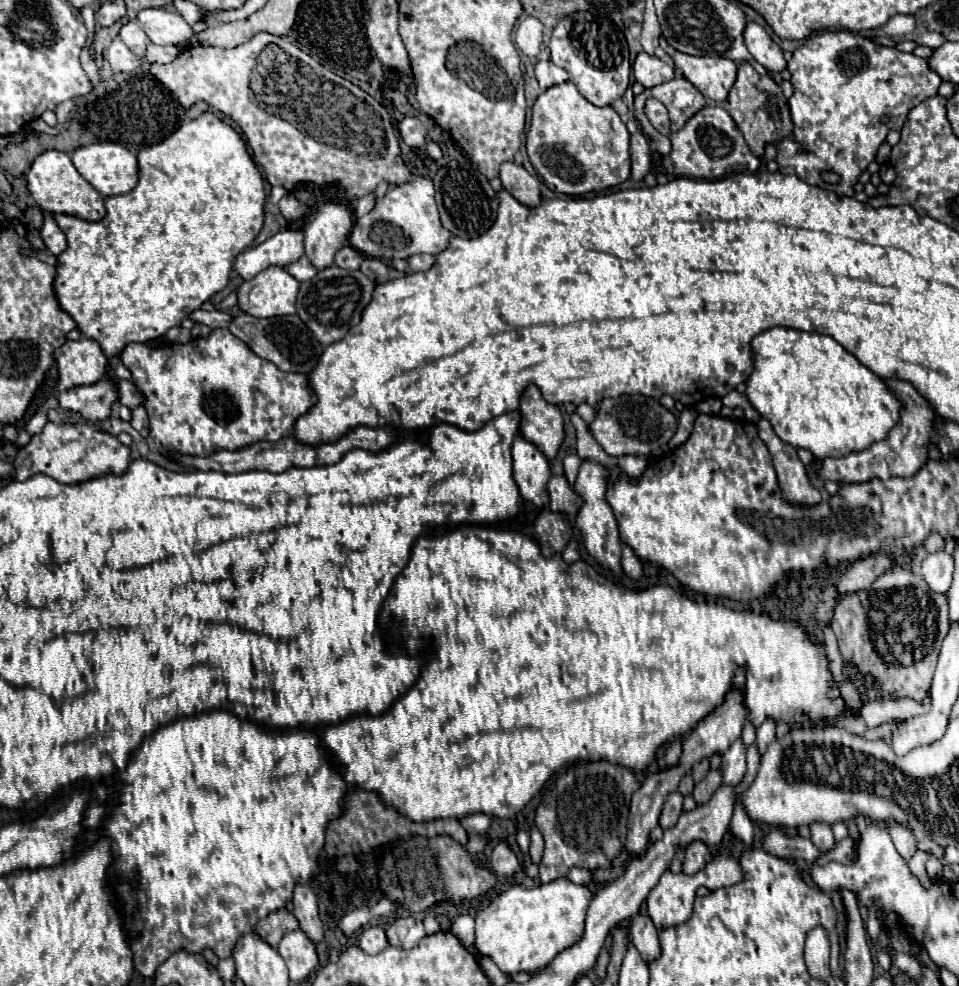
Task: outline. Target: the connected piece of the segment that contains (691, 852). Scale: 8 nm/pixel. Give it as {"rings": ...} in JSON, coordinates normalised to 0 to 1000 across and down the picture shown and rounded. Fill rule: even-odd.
{"rings":[[[729,852],[721,854],[714,862],[714,872],[712,872],[712,886],[723,888],[727,886],[731,880],[735,880],[735,876],[741,874],[741,866],[737,862],[737,858]]]}

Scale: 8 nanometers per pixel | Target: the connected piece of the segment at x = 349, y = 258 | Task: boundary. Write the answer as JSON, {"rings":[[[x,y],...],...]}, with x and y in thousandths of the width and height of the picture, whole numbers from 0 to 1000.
{"rings":[[[358,249],[349,258],[349,270],[360,272],[360,274],[374,274],[376,266],[379,266],[379,258],[370,256],[370,252],[366,252],[366,249]]]}

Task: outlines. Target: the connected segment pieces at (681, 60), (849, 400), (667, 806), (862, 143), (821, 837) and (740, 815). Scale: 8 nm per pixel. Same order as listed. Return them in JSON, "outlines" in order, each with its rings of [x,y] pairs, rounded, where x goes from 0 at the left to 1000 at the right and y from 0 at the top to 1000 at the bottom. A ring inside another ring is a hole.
{"outlines":[[[[704,53],[700,57],[702,67],[737,99],[737,103],[752,105],[769,75],[769,65],[758,59],[741,59],[741,57],[716,57],[712,53]]],[[[808,331],[794,337],[783,347],[785,353],[785,377],[779,383],[777,402],[781,410],[804,428],[808,440],[827,454],[844,456],[852,467],[879,465],[887,458],[902,456],[910,448],[917,448],[933,432],[937,408],[925,396],[914,379],[902,373],[889,359],[885,359],[867,341],[835,337],[827,333]]],[[[700,803],[696,805],[693,809],[693,815],[691,815],[691,822],[689,822],[689,828],[687,828],[687,838],[691,842],[696,840],[702,840],[710,828],[710,813],[712,813],[712,807],[708,803]]],[[[852,32],[837,47],[827,53],[823,61],[827,97],[823,99],[823,112],[827,122],[827,138],[810,146],[810,166],[814,176],[829,176],[835,183],[842,183],[846,189],[856,189],[869,193],[875,199],[892,199],[889,189],[904,168],[912,162],[914,150],[927,136],[927,132],[940,132],[948,112],[962,101],[977,95],[981,85],[979,77],[967,69],[967,61],[952,55],[937,53],[933,49],[917,47],[900,37],[889,32]],[[919,118],[927,118],[927,124],[919,124]],[[856,174],[869,174],[877,181],[875,187],[862,187],[856,181]]],[[[848,834],[844,836],[844,846],[846,846],[846,854],[856,862],[856,864],[864,864],[871,858],[867,840],[858,834]]],[[[773,817],[766,819],[766,826],[764,826],[764,832],[762,832],[762,844],[764,848],[777,856],[777,860],[783,860],[785,856],[785,834],[781,832],[781,828],[777,826],[777,822]]]]}

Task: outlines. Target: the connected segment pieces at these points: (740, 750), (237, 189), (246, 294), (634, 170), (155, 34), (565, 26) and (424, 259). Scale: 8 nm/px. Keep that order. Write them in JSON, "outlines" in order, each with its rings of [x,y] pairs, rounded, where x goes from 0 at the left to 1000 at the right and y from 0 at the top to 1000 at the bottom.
{"outlines":[[[[766,751],[756,763],[754,763],[754,793],[769,797],[777,787],[777,755],[775,751]]],[[[220,112],[212,114],[203,122],[191,124],[170,144],[145,152],[143,164],[145,164],[143,189],[132,197],[114,199],[109,203],[112,205],[112,219],[107,223],[89,225],[89,223],[82,223],[78,219],[72,219],[72,217],[53,217],[55,223],[59,225],[59,229],[70,239],[70,254],[59,262],[62,268],[59,268],[59,282],[57,282],[57,300],[62,304],[62,310],[80,327],[80,333],[84,335],[87,341],[103,347],[103,351],[107,353],[107,357],[114,363],[122,361],[130,353],[130,349],[135,349],[135,347],[155,347],[155,345],[170,341],[176,333],[187,331],[189,325],[195,323],[199,314],[205,314],[222,298],[230,296],[239,286],[245,260],[251,258],[255,252],[260,252],[260,247],[268,241],[268,237],[274,231],[274,209],[276,209],[276,201],[278,201],[278,185],[276,185],[272,172],[268,170],[268,166],[264,164],[264,160],[260,158],[253,138],[241,126],[237,126],[228,118],[224,118]]],[[[281,270],[249,290],[249,312],[266,323],[308,318],[312,286],[291,270]]],[[[668,134],[658,136],[658,181],[668,183],[679,170],[679,152],[675,140]]],[[[180,5],[174,8],[149,9],[149,12],[145,12],[143,20],[147,22],[151,34],[160,45],[189,47],[201,37],[199,26],[191,20],[191,16]]],[[[597,12],[577,30],[572,41],[575,63],[593,73],[593,81],[620,108],[635,108],[648,99],[656,87],[656,47],[652,34],[635,20],[616,12]]],[[[433,258],[424,266],[426,266],[431,276],[445,276],[454,268],[454,260],[449,260],[449,258]]]]}

